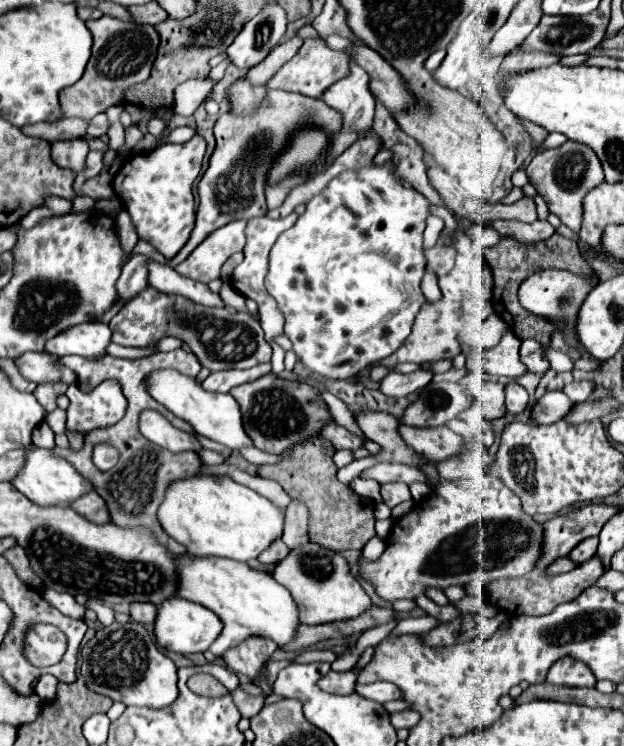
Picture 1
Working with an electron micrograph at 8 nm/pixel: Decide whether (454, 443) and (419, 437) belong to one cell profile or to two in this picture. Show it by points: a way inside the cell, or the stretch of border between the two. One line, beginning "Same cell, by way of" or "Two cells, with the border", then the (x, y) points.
Same cell, by way of (443, 454)

